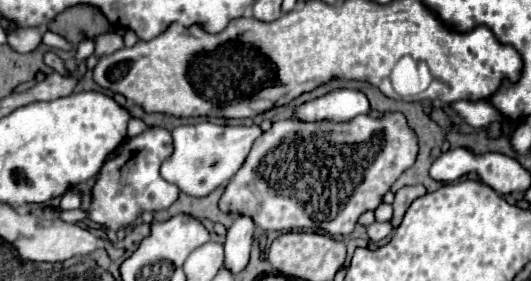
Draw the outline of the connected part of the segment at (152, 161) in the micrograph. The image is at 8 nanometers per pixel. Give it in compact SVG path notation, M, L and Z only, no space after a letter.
M150 126L142 134L126 138L118 148L116 158L104 162L98 180L92 186L92 204L88 208L88 218L100 228L118 232L120 228L132 226L144 212L170 208L180 196L180 190L160 176L160 166L166 158L170 158L170 154L172 134L164 128Z

